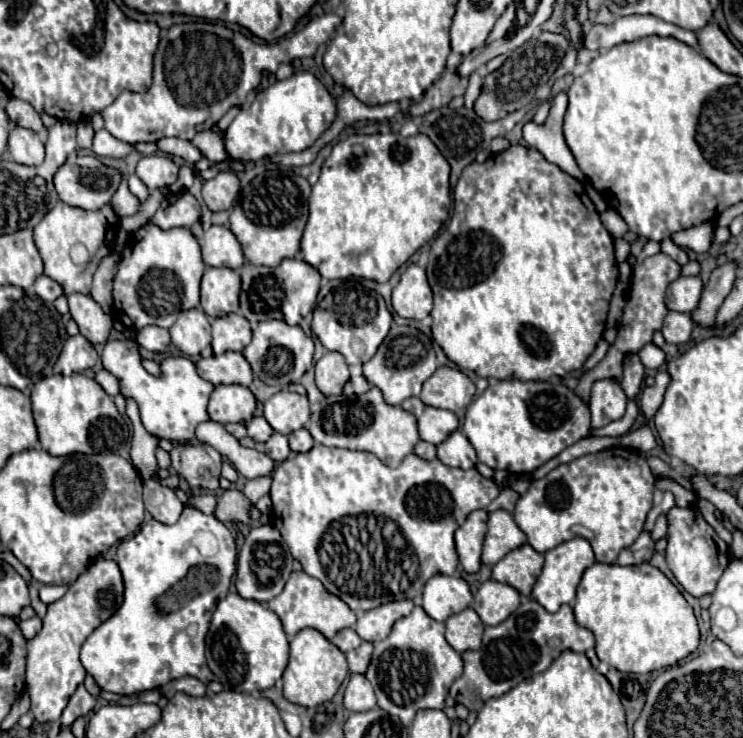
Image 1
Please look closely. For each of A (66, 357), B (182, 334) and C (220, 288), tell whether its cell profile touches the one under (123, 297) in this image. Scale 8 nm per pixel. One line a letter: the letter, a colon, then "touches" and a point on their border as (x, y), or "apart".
A: apart
B: touches (180, 312)
C: touches (199, 287)

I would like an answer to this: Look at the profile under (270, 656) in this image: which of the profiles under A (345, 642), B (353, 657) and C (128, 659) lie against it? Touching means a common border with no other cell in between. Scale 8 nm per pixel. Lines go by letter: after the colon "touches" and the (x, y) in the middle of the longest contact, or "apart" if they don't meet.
A: apart
B: apart
C: touches (205, 643)

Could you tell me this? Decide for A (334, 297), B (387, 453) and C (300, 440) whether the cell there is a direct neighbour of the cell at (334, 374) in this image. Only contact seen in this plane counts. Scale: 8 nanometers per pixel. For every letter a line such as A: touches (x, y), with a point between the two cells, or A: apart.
A: touches (340, 354)
B: touches (334, 394)
C: apart

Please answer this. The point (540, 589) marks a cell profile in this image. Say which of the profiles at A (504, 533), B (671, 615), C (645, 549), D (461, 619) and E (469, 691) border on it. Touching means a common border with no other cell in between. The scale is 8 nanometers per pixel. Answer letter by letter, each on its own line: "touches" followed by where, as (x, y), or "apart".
A: apart
B: touches (580, 580)
C: apart
D: apart
E: touches (546, 609)

